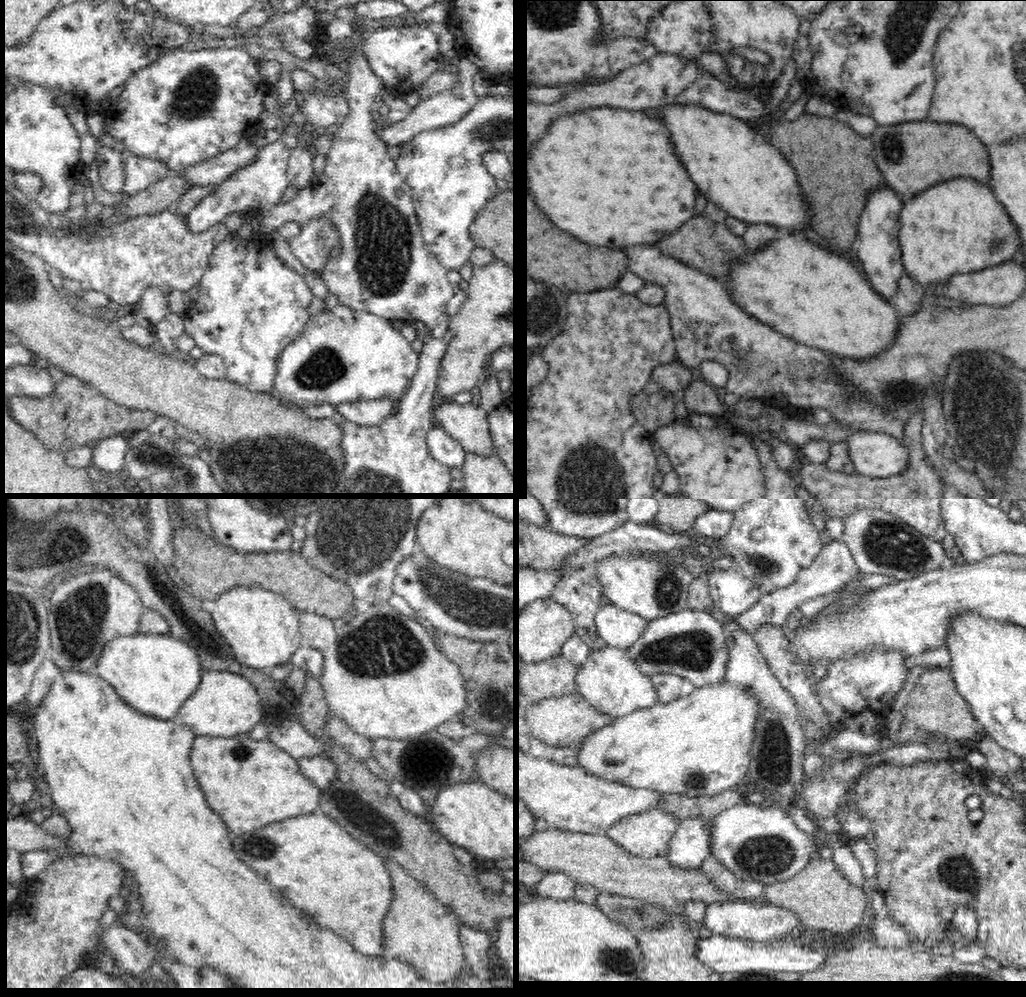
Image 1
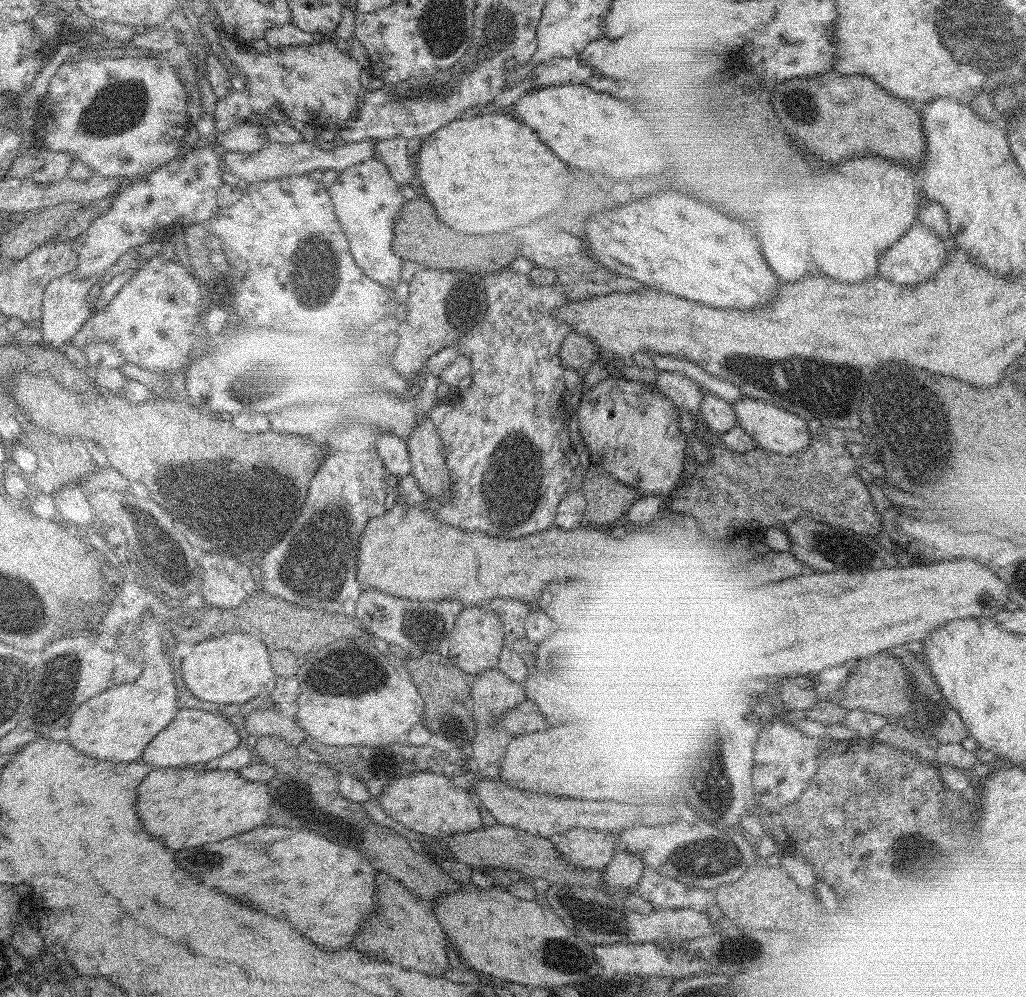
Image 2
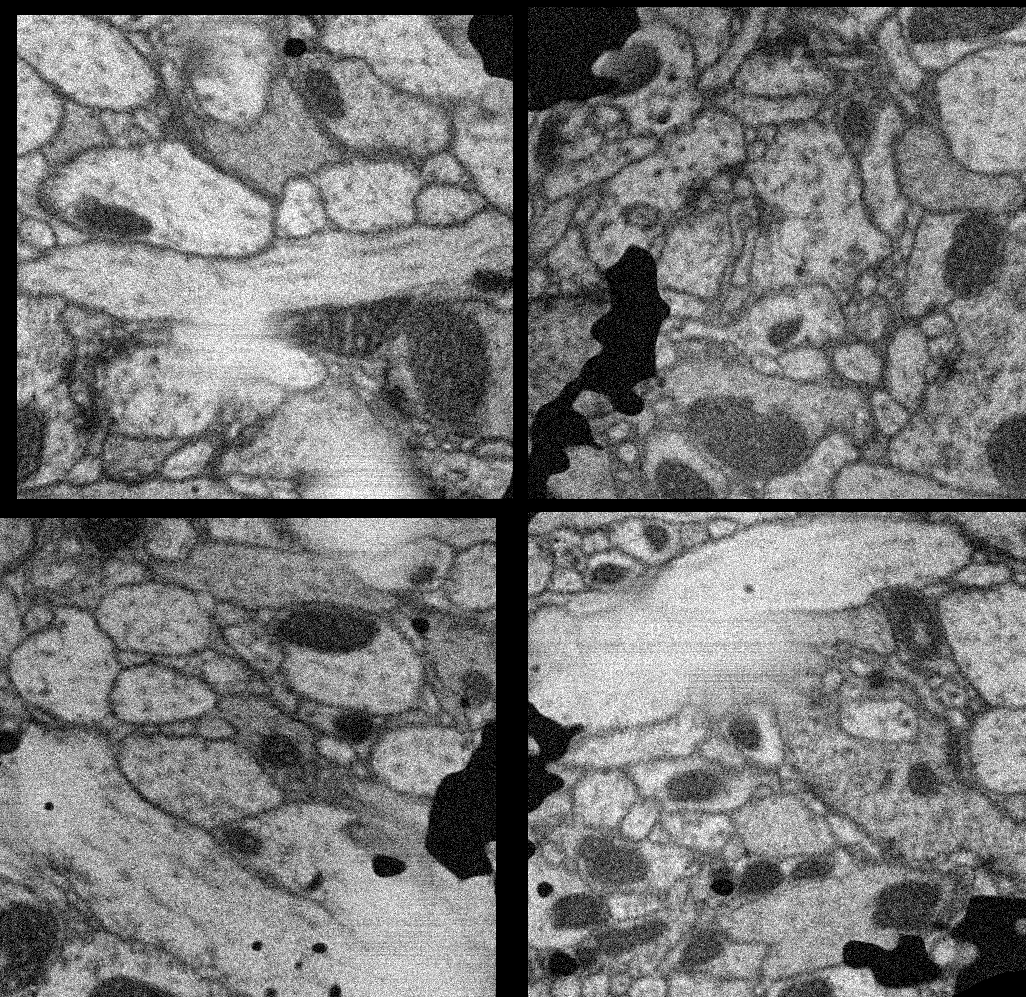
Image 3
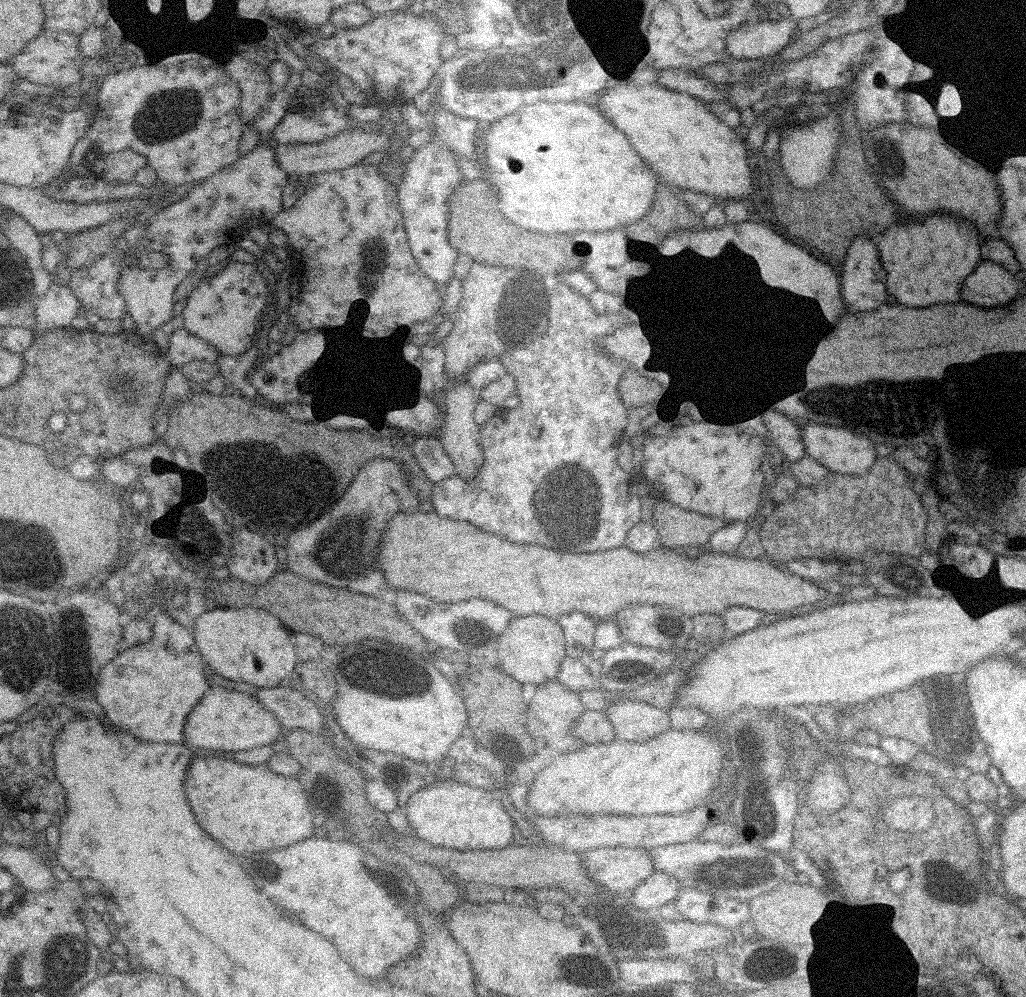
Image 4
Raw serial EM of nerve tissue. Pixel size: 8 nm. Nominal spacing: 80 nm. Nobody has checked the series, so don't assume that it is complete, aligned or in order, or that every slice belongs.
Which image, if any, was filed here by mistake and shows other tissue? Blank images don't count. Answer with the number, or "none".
none

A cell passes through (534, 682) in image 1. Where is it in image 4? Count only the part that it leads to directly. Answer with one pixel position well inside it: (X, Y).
(553, 710)

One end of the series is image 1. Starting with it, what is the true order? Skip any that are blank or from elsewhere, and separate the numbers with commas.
1, 2, 4, 3

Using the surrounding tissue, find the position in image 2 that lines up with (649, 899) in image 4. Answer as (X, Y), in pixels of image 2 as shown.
(610, 886)

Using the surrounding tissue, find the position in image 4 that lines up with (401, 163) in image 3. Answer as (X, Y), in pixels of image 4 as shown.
(959, 240)

